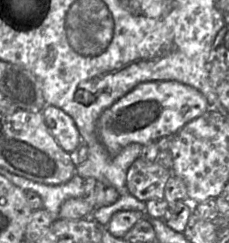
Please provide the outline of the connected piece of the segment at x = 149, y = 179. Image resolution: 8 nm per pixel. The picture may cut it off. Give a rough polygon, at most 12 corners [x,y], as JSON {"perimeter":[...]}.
{"perimeter":[[137,158],[126,187],[138,200],[163,199],[172,171]]}

